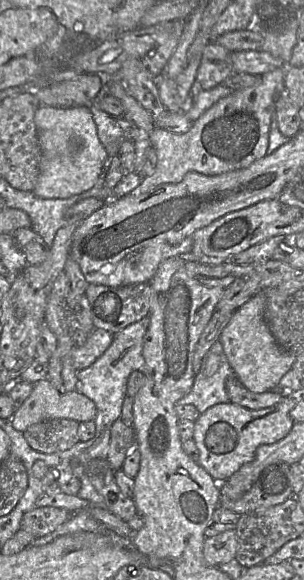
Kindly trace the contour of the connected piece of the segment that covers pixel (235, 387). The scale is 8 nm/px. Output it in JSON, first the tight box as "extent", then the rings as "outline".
{"extent":[226,373,283,410],"outline":[[[235,373],[226,381],[226,391],[229,402],[242,407],[258,410],[277,404],[283,397],[283,393],[270,390],[264,393],[254,393],[243,386]]]}

